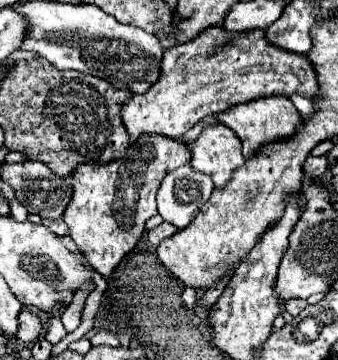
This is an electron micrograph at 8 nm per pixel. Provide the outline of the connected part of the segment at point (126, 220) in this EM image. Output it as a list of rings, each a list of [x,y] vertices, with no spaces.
[[[145,135],[137,143],[129,145],[127,155],[117,163],[107,167],[99,165],[79,165],[75,175],[71,175],[75,185],[75,195],[67,205],[63,221],[71,231],[71,239],[85,255],[87,265],[95,269],[105,279],[111,277],[113,269],[131,253],[145,231],[145,221],[157,215],[155,191],[159,189],[159,179],[175,167],[189,163],[191,151],[187,145],[161,135]]]

